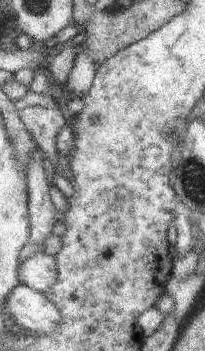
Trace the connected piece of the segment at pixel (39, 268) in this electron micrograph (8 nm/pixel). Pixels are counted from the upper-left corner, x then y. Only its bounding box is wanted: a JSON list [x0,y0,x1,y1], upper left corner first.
[20,252,58,292]

